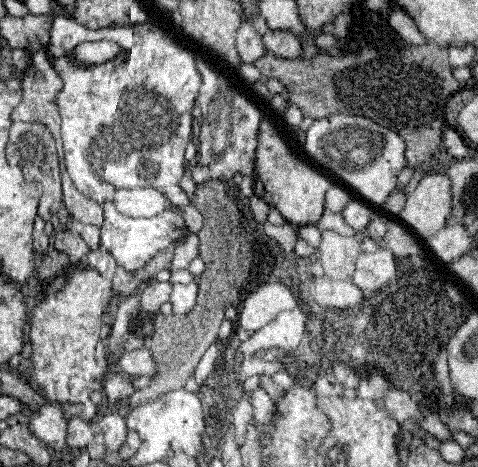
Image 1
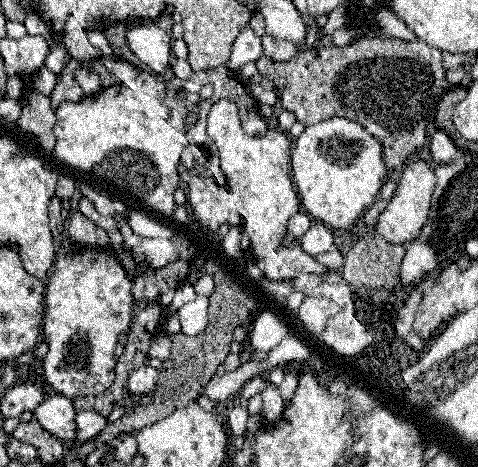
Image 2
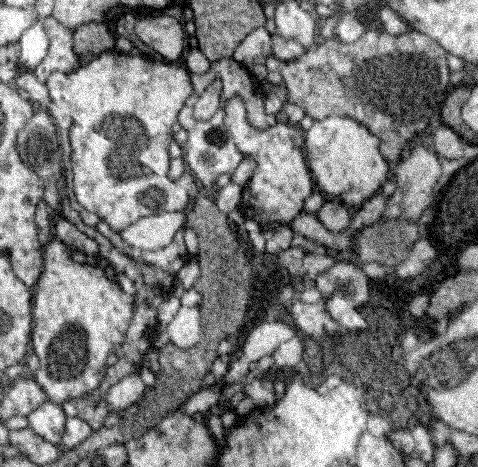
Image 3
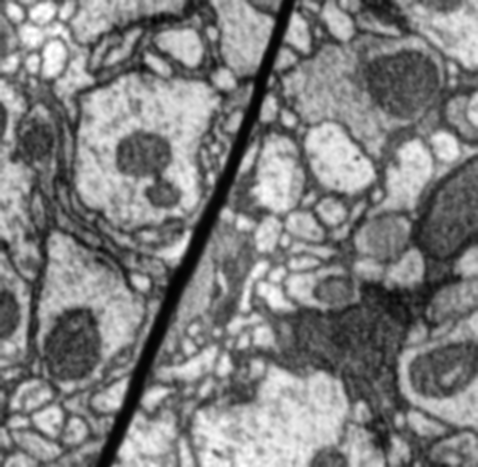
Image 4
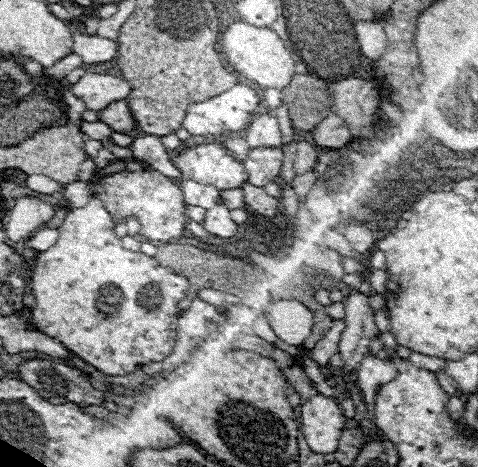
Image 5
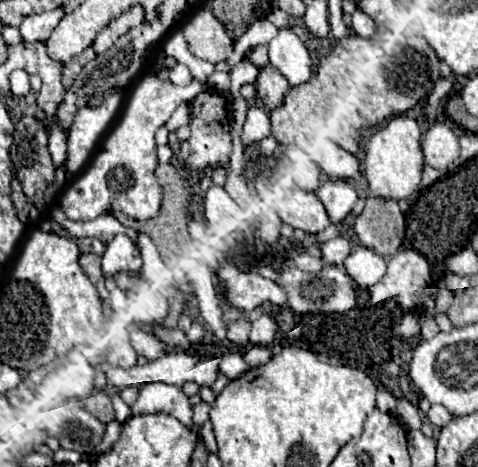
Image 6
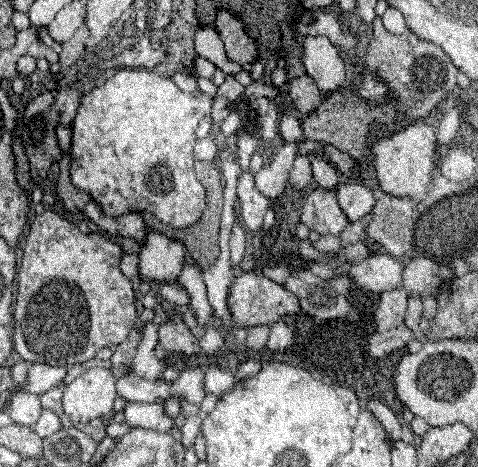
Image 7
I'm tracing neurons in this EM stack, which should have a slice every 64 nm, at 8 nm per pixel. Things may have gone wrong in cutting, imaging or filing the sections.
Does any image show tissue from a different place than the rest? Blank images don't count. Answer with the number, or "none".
none

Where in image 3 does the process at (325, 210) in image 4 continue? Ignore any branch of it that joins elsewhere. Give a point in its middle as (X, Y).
(334, 215)

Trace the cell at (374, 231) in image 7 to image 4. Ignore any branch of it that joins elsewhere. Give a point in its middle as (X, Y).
(385, 239)

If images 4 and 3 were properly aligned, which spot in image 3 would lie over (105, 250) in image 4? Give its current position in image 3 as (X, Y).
(101, 251)

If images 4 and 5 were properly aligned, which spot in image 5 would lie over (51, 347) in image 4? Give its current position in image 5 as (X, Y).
(251, 455)

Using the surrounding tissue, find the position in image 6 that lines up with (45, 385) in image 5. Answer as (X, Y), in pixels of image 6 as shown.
(20, 147)

